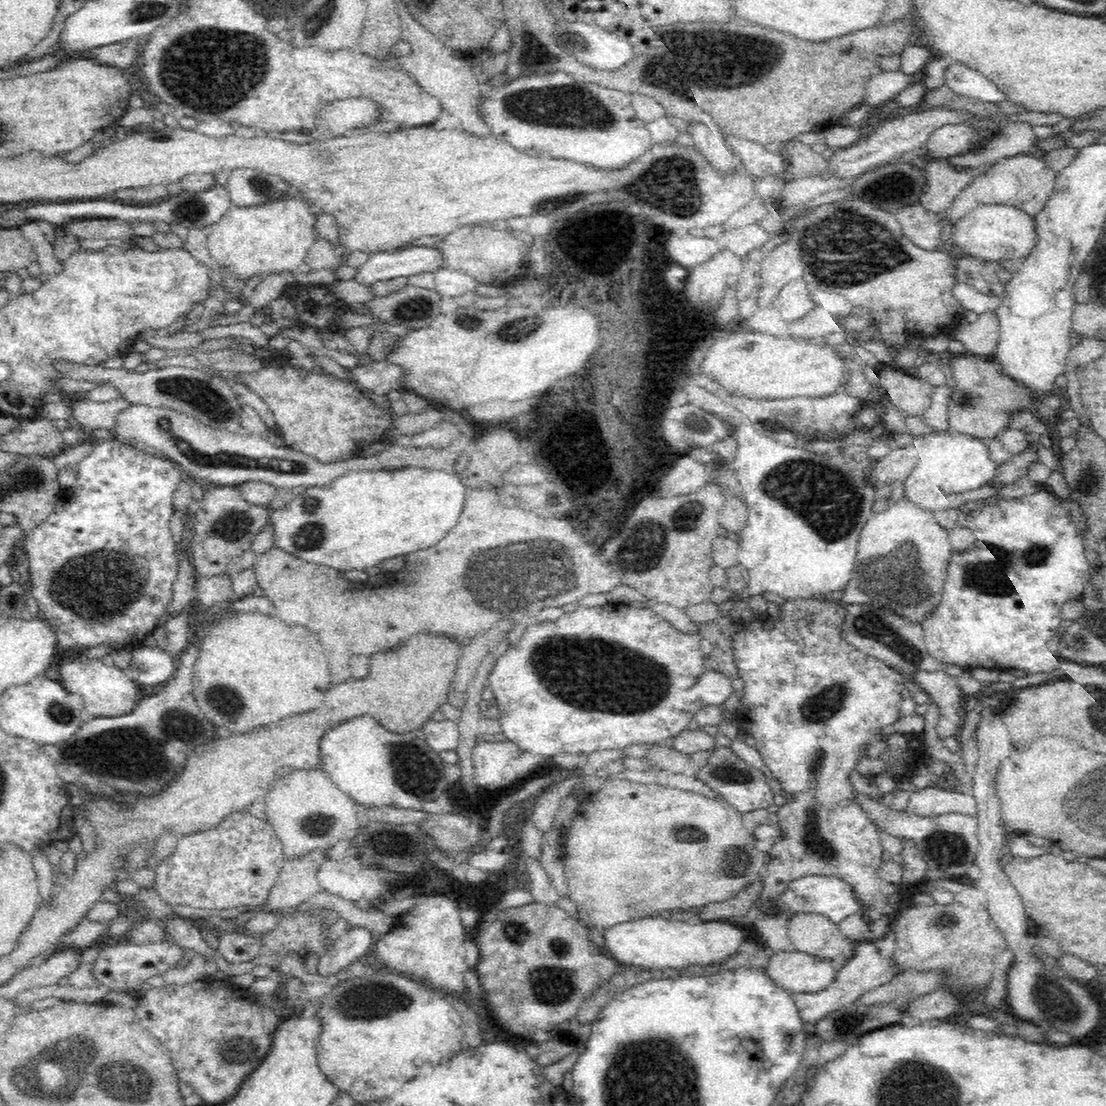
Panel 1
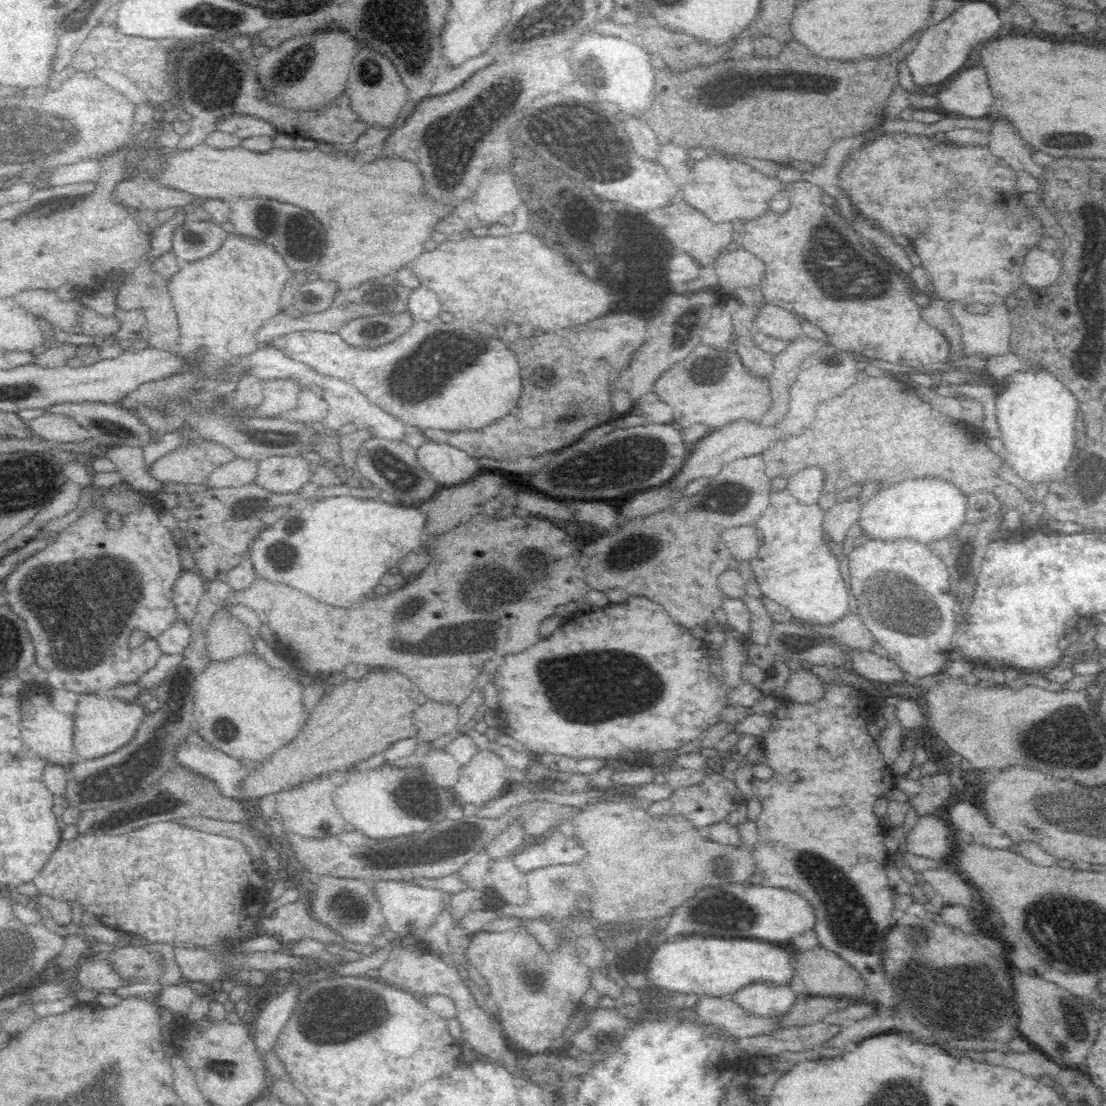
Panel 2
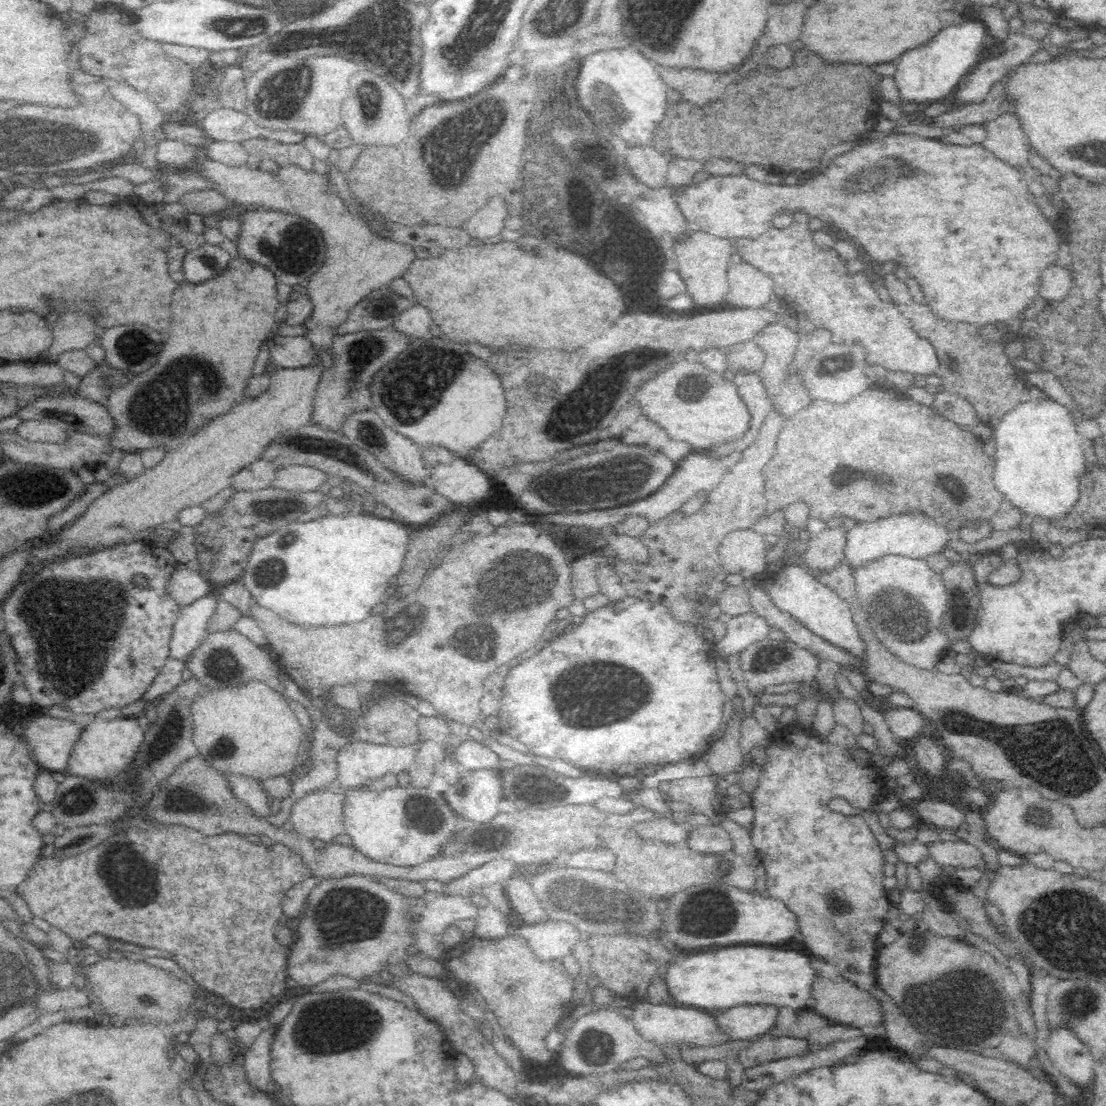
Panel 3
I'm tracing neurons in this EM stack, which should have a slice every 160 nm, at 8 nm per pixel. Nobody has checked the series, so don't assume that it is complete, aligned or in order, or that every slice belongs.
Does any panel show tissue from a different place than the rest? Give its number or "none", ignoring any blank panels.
none

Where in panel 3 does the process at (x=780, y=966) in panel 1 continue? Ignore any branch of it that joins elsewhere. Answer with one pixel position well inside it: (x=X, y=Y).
(x=747, y=1019)

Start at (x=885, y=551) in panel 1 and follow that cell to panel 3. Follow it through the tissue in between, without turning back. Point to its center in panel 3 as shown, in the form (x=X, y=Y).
(x=905, y=601)

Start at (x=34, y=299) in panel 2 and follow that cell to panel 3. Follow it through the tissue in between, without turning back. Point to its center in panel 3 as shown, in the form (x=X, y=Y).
(x=73, y=330)

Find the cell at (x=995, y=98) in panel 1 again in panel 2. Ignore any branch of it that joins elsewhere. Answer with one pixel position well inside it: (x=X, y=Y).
(x=969, y=94)

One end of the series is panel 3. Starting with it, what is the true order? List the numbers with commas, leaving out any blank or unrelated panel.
3, 2, 1

